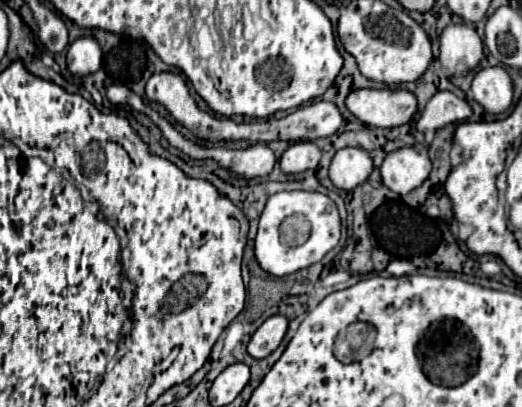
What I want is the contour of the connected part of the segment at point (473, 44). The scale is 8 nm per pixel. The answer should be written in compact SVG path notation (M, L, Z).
M450 24L440 34L440 64L454 76L476 68L482 60L484 42L468 24Z

